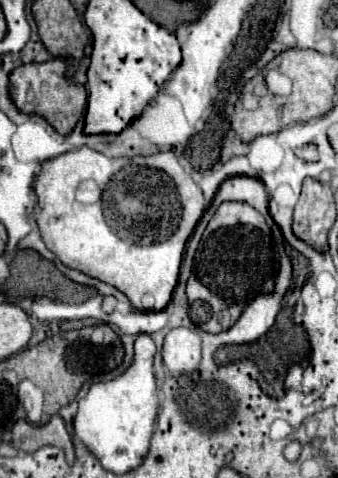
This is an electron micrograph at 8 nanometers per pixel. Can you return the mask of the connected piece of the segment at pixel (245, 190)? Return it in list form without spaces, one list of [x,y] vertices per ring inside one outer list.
[[[232,176],[232,178],[228,178],[228,180],[222,182],[222,186],[220,186],[220,190],[218,190],[218,194],[214,198],[214,202],[204,212],[204,216],[200,218],[200,222],[196,224],[192,236],[196,234],[198,242],[200,242],[200,236],[202,236],[204,228],[206,228],[208,220],[212,218],[212,214],[226,200],[238,200],[238,202],[246,202],[246,204],[254,206],[268,220],[268,224],[274,224],[274,220],[268,214],[268,192],[266,192],[266,186],[262,184],[262,180],[250,178],[250,176]]]

